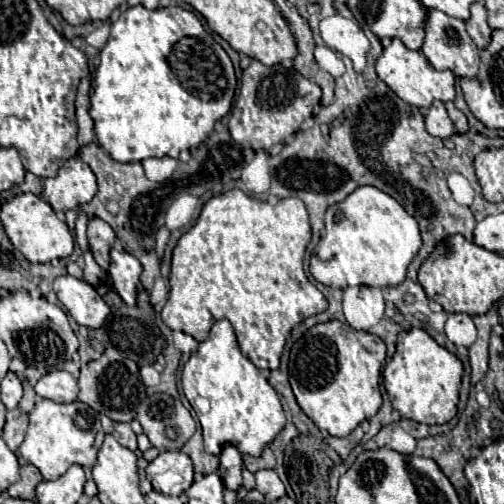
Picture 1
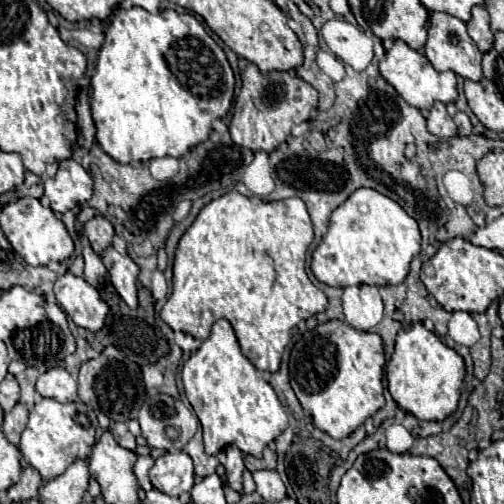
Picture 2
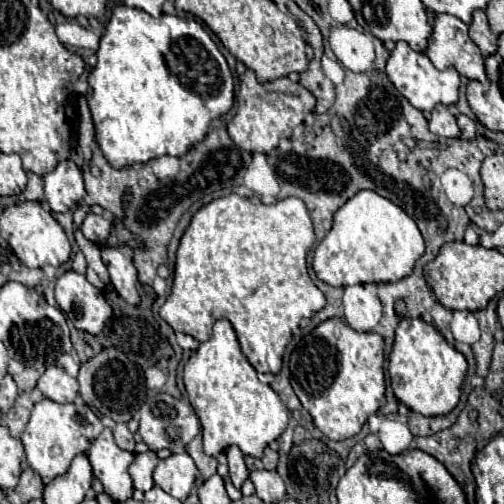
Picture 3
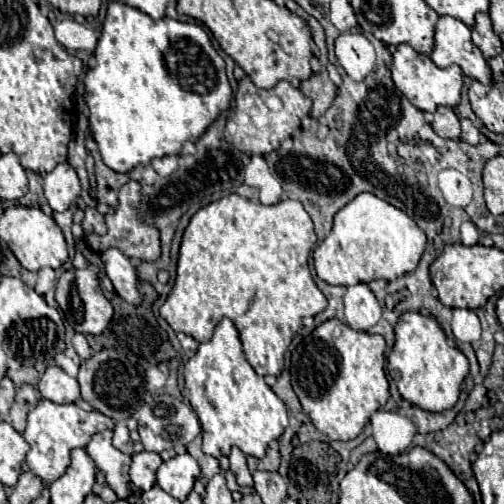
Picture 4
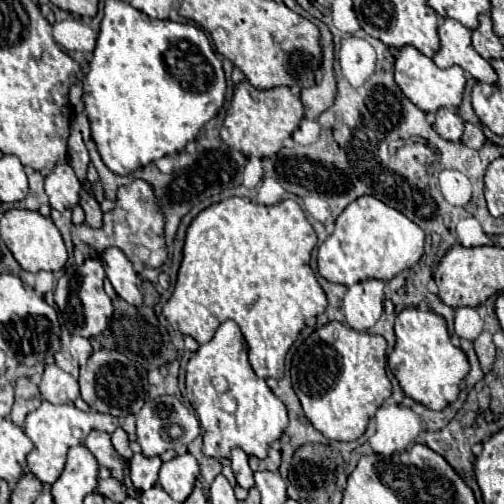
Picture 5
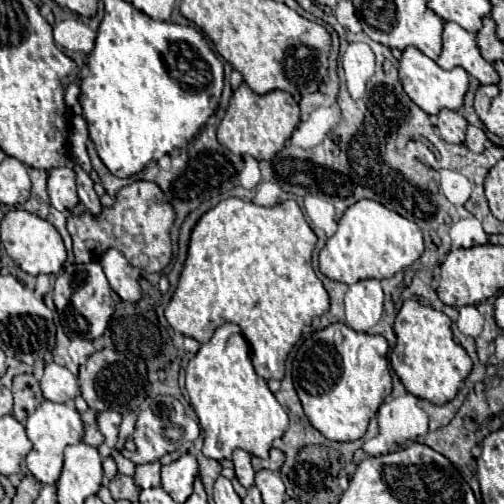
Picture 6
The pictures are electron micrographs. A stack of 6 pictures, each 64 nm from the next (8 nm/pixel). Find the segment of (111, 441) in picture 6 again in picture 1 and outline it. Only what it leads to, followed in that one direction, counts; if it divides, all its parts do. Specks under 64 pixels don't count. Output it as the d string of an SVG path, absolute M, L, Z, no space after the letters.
M38 398L36 408L30 412L30 424L20 444L20 456L36 466L44 480L60 478L72 464L90 468L96 462L96 452L104 440L100 416L88 404L74 400L70 404L58 404L46 398Z

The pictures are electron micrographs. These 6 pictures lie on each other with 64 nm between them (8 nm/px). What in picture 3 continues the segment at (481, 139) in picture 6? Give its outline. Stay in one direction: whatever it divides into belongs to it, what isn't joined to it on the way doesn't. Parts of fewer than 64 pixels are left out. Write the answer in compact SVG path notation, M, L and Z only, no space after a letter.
M458 114L456 118L458 118L458 126L460 126L460 130L462 130L460 138L464 138L464 140L474 140L474 138L476 138L476 124L474 124L468 116L464 116L464 114Z

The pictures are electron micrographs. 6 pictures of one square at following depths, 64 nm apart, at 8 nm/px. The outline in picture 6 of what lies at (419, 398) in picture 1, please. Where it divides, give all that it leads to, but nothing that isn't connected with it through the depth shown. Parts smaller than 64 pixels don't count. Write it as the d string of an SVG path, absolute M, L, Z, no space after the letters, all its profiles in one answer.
M406 300L394 322L398 342L390 354L392 368L410 394L426 398L432 404L450 402L456 396L460 382L472 370L472 360L464 348L454 342L450 324L452 322L444 312L434 310L432 306L426 306L418 300Z

